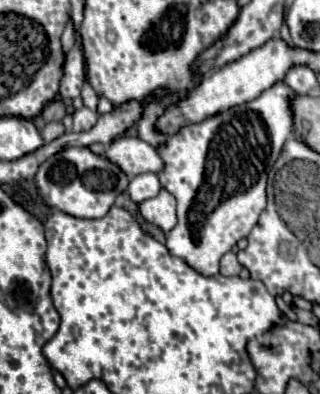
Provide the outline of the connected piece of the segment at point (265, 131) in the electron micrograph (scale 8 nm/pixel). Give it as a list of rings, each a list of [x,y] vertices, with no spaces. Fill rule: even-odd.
[[[278,82],[252,102],[234,106],[198,124],[186,124],[178,134],[168,136],[164,146],[156,148],[164,162],[164,168],[158,174],[160,184],[178,202],[178,224],[168,232],[166,248],[172,256],[188,262],[188,266],[192,266],[198,274],[214,276],[222,254],[226,254],[240,238],[246,238],[258,222],[258,216],[266,206],[268,172],[280,156],[286,138],[292,134],[292,96],[294,92],[284,82]]]

